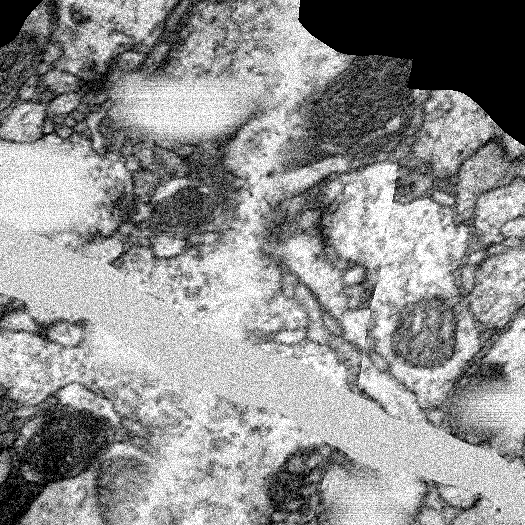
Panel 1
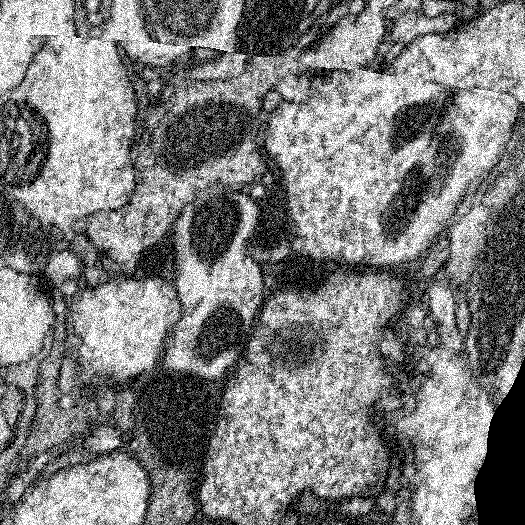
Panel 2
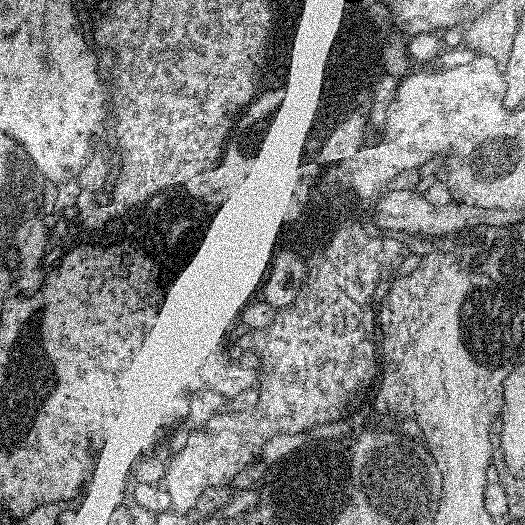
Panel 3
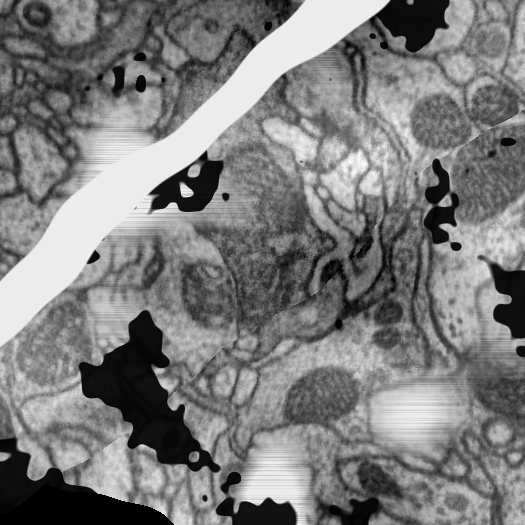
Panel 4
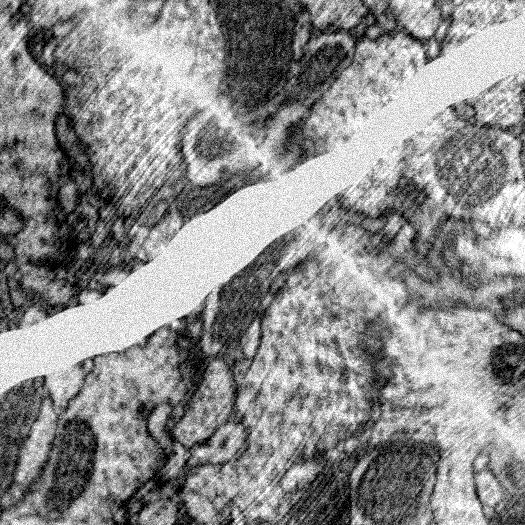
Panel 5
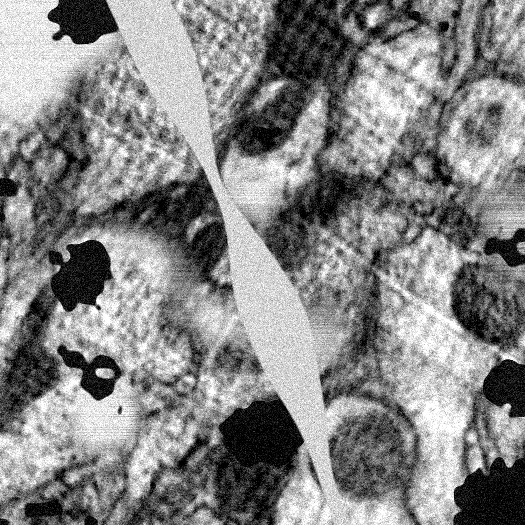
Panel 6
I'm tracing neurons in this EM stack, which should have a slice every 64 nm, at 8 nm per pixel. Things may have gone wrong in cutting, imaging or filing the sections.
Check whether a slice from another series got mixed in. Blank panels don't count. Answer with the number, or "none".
4

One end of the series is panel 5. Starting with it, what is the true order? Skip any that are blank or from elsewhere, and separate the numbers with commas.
5, 1, 3, 6, 2

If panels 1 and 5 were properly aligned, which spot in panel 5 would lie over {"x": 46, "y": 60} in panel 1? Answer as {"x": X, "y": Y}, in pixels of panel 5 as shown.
{"x": 8, "y": 255}

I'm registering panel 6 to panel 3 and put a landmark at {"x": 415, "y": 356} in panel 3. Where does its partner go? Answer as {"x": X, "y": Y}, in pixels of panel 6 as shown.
{"x": 407, "y": 324}

